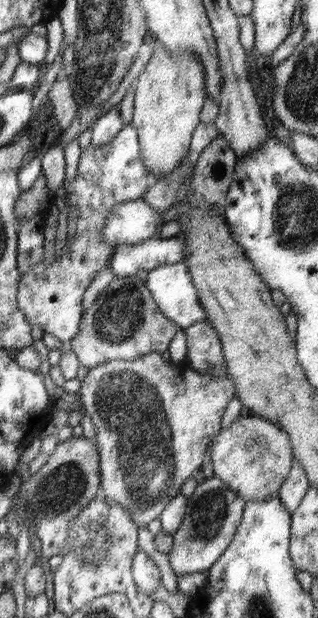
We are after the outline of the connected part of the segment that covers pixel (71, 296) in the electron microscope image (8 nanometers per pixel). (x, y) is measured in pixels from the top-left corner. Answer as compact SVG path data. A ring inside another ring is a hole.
M124 124L121 132L113 138L112 142L102 146L86 146L84 152L80 156L78 168L76 170L76 178L72 180L72 184L65 188L66 206L68 212L75 209L79 210L78 220L76 222L76 234L74 240L70 242L70 246L64 247L64 255L60 260L55 260L53 264L44 264L43 260L35 265L30 271L21 275L20 288L18 289L17 302L20 304L21 310L27 315L30 323L38 324L43 332L54 334L60 342L68 345L74 337L80 332L82 321L82 308L85 290L93 283L93 279L97 277L97 273L109 267L112 261L113 251L116 247L105 243L101 238L104 233L106 217L109 216L114 205L122 202L133 201L143 198L148 188L156 182L149 176L146 170L145 159L141 157L140 135L137 129L129 124Z

